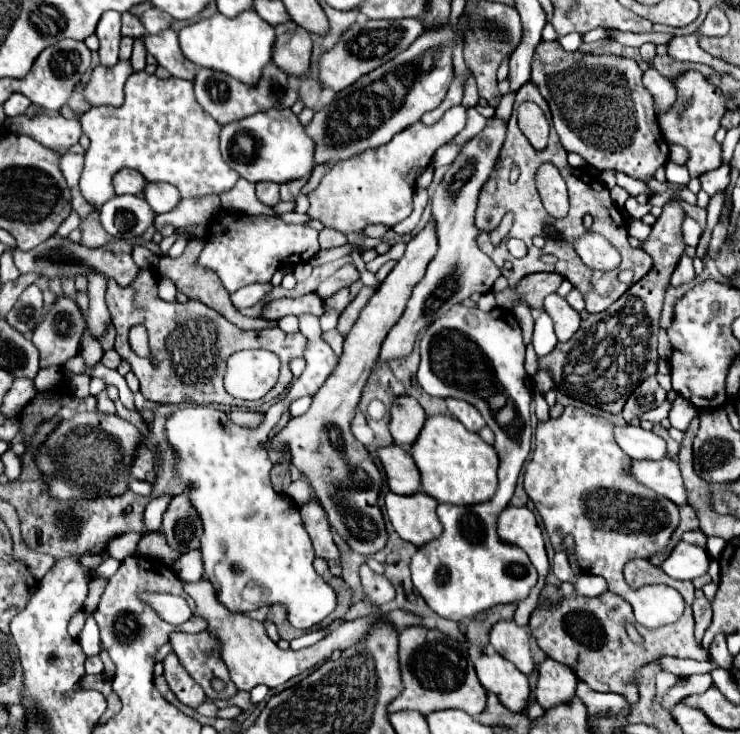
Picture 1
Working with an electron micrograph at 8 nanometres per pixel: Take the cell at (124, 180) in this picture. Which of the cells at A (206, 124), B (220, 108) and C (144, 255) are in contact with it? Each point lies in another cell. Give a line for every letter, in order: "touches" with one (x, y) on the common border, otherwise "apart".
A: touches (127, 168)
B: apart
C: apart

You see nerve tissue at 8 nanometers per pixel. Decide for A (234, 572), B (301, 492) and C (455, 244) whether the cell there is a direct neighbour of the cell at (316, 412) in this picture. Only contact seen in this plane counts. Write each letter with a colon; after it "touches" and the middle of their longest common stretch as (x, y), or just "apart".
A: touches (327, 377)
B: touches (308, 483)
C: touches (412, 288)

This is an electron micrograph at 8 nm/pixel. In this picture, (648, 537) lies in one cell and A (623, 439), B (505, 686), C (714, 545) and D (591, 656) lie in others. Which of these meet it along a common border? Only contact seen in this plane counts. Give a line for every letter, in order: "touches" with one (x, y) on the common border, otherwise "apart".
A: touches (618, 445)
B: apart
C: apart
D: touches (641, 587)

